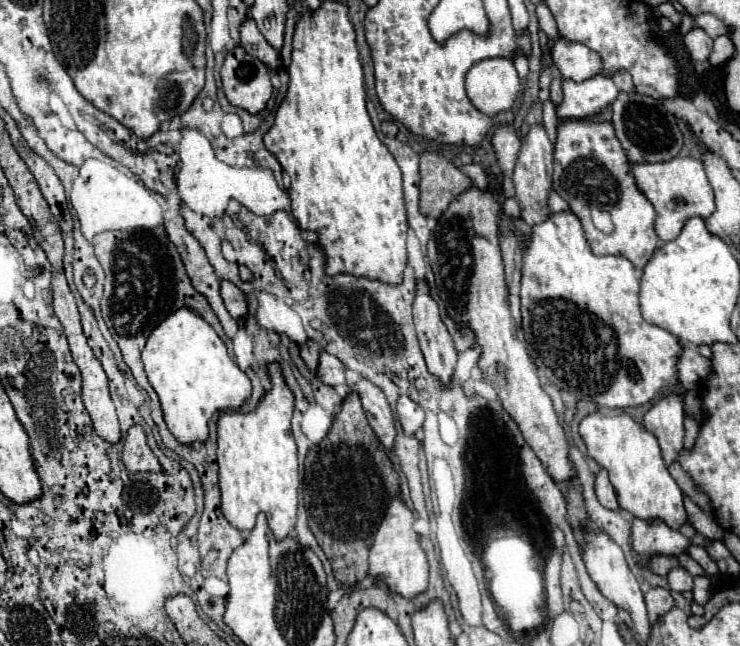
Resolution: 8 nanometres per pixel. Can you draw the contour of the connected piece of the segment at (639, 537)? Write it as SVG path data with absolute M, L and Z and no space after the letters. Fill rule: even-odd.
M633 519L633 529L631 529L631 539L633 539L633 549L639 557L639 563L645 567L649 555L673 555L679 559L679 565L685 567L693 577L705 575L703 567L691 559L689 551L689 539L681 535L679 531L673 531L661 521L655 521L653 525L647 525L641 519Z

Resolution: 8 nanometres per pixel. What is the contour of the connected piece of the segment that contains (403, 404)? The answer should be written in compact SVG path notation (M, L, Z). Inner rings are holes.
M401 395L399 397L395 411L397 411L397 419L399 419L405 435L415 435L415 431L421 429L423 419L425 419L425 413L407 395Z

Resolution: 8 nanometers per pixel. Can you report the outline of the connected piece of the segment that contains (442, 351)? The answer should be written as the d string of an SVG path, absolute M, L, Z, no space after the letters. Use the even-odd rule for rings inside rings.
M417 283L417 295L413 303L413 321L419 337L419 345L427 363L427 369L437 381L447 387L455 373L457 351L439 317L437 303L429 297L429 285Z

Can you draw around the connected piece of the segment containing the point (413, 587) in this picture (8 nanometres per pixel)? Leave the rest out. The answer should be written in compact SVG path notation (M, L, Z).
M395 497L389 503L387 515L379 525L373 545L369 549L369 575L381 579L391 593L397 593L405 599L413 599L419 593L423 593L427 589L429 577L429 565L423 549L419 547L419 537L413 531L413 521L415 521L413 513L405 507L405 503L399 497Z

